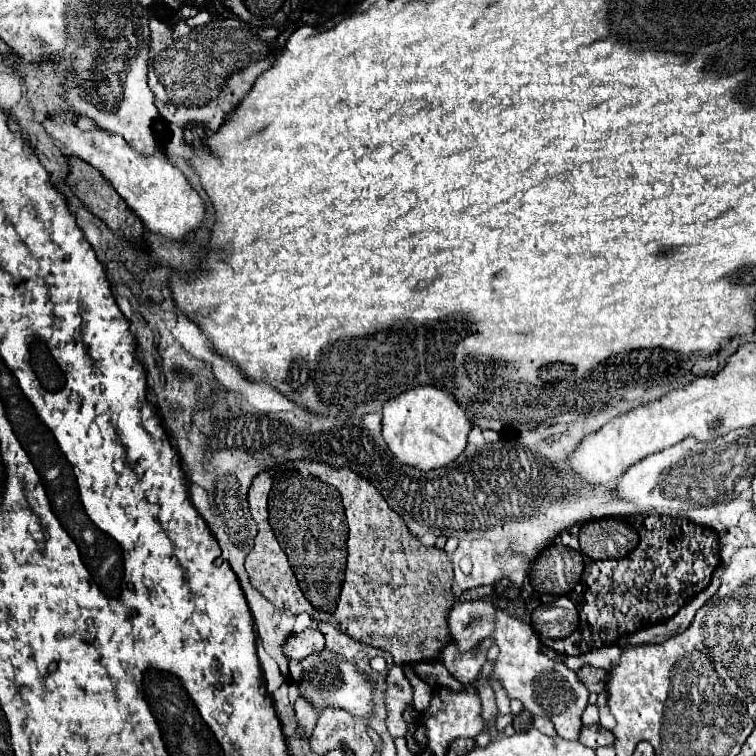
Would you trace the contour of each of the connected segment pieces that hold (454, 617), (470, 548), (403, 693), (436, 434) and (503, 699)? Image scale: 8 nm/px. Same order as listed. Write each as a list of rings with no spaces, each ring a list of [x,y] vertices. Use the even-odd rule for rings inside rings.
[[[492,597],[458,603],[450,611],[450,633],[462,651],[474,647],[494,631],[494,613],[496,607]]]
[[[476,539],[476,541],[460,541],[454,555],[452,555],[452,563],[454,563],[454,577],[456,577],[456,587],[460,587],[462,591],[478,587],[478,585],[494,585],[496,581],[502,579],[502,573],[498,569],[498,563],[494,559],[494,555],[498,553],[498,545],[486,541],[486,539]],[[468,555],[474,563],[472,573],[464,575],[458,567],[458,561]]]
[[[400,665],[386,673],[386,727],[393,738],[405,736],[403,712],[412,703],[412,687]]]
[[[418,385],[398,397],[386,401],[382,417],[382,435],[398,461],[414,465],[420,471],[430,471],[454,461],[466,447],[466,437],[472,421],[464,409],[454,401],[452,393],[434,389],[432,385]]]
[[[492,681],[492,689],[494,689],[494,695],[496,695],[496,705],[498,705],[498,711],[502,715],[510,713],[510,699],[506,697],[506,691],[502,689],[502,685],[498,681]]]

